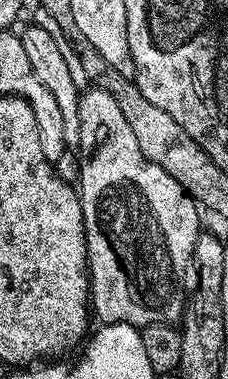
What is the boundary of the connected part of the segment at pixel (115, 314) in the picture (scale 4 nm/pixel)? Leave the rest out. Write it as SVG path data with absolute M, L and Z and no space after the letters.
M83 89L78 100L76 129L78 129L78 146L82 149L82 171L78 174L76 186L80 191L82 215L84 216L84 226L86 228L86 256L90 271L90 304L93 317L102 324L123 322L129 326L139 328L148 324L156 324L157 322L177 323L181 319L188 301L186 282L193 283L196 278L194 249L200 233L200 227L198 227L199 203L195 202L186 193L186 189L177 180L172 176L168 176L168 172L164 172L164 168L160 168L160 164L152 164L152 160L148 160L144 156L144 152L140 152L140 144L136 144L136 135L132 132L132 128L128 128L128 120L124 120L124 112L120 112L120 104L116 104L114 97L107 90L89 89Z

